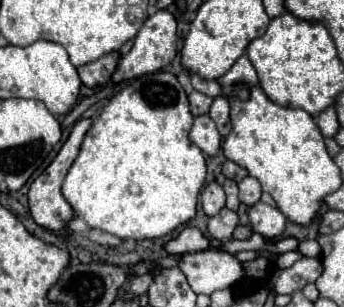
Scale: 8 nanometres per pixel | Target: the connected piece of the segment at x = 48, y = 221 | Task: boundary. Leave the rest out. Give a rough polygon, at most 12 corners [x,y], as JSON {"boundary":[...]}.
{"boundary":[[80,119],[70,137],[32,181],[34,221],[64,233],[74,215],[60,187],[92,119]]}

